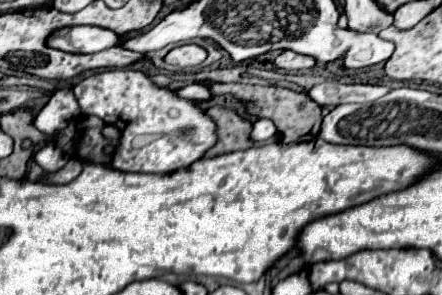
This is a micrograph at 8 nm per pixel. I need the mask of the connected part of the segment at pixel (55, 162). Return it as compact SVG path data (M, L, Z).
M47 142L47 146L43 146L37 154L33 154L33 158L45 172L57 172L67 162L67 156L55 146L51 146L51 142Z

